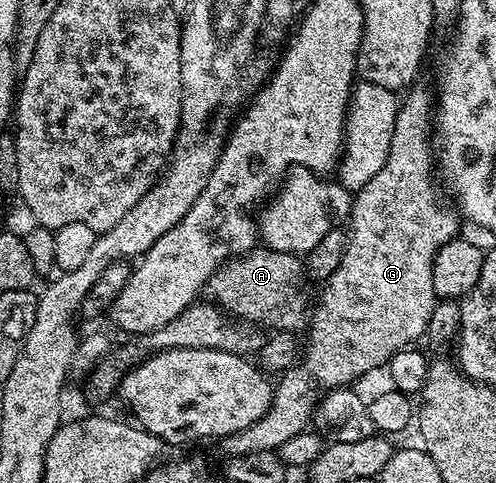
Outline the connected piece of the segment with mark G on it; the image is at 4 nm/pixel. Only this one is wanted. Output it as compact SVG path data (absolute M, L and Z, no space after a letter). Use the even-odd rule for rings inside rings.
M416 85L407 92L408 95L403 96L400 103L400 112L396 115L394 121L394 137L390 141L390 157L386 157L386 165L382 165L382 170L377 176L372 177L366 185L362 185L360 190L352 196L352 211L346 220L346 234L348 244L342 253L342 261L338 265L338 269L334 269L334 273L323 284L324 292L320 295L320 300L315 300L314 306L310 311L310 318L306 328L306 336L308 335L308 344L303 344L302 354L297 362L293 363L287 371L279 376L280 379L275 380L274 390L272 393L272 403L266 409L266 413L262 418L250 425L241 432L230 433L219 440L221 456L224 457L242 457L244 453L262 453L263 451L279 452L282 445L286 445L286 441L290 441L290 437L294 437L298 433L309 430L310 424L313 422L316 414L316 406L320 400L330 391L336 390L337 387L347 387L355 384L355 379L360 379L363 375L371 373L375 367L383 368L388 360L394 357L394 353L411 348L415 339L423 340L428 330L428 322L430 321L430 313L434 313L437 300L434 298L434 281L432 280L432 266L434 265L434 257L438 253L438 249L442 249L442 245L446 245L451 239L457 238L461 234L460 223L461 216L458 214L455 206L446 202L445 196L442 194L441 188L438 186L437 180L434 178L434 143L430 136L434 131L434 95L427 91L426 88Z

